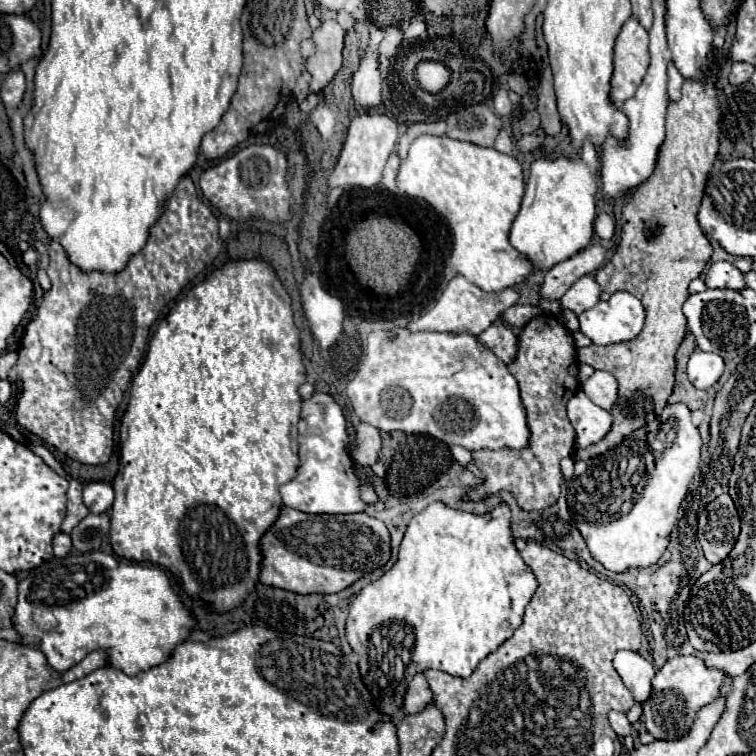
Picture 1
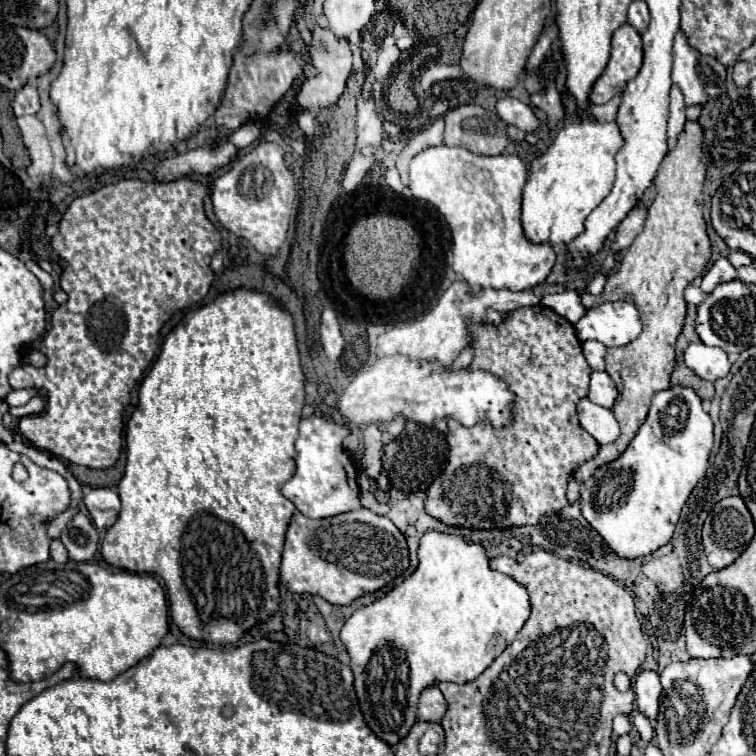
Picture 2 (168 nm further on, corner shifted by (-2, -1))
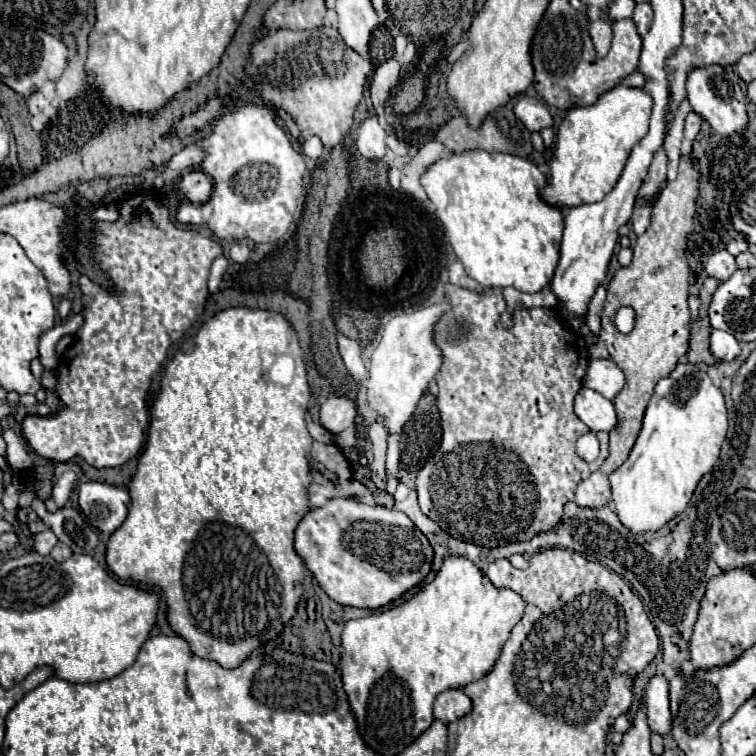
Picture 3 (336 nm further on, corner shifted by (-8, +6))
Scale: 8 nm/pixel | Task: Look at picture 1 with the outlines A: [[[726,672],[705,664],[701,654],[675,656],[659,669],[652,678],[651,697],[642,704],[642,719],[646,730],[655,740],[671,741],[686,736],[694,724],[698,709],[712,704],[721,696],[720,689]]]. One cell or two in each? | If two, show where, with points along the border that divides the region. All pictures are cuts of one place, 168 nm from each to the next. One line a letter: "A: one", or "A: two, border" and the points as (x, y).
A: one

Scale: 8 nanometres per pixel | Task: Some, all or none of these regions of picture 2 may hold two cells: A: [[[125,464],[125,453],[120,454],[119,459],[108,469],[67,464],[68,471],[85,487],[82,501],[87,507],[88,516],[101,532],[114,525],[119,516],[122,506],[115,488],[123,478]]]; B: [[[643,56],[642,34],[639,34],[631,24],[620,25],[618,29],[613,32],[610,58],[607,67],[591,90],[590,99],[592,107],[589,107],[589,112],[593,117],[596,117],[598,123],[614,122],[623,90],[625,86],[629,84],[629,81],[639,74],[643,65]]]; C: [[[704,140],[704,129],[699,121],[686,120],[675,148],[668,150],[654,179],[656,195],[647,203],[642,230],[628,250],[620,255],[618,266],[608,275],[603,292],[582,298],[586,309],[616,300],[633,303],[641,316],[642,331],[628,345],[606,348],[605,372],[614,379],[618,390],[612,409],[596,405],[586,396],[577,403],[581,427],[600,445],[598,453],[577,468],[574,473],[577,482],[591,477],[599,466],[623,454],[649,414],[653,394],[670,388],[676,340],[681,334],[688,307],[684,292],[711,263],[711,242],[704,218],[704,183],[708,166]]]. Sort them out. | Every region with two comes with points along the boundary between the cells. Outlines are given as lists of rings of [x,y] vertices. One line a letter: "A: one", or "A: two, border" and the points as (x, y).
A: two, border (85, 487), (108, 486), (114, 489)
B: two, border (621, 96), (616, 94), (607, 102), (592, 104)
C: two, border (612, 409), (620, 432), (614, 440), (600, 445)

